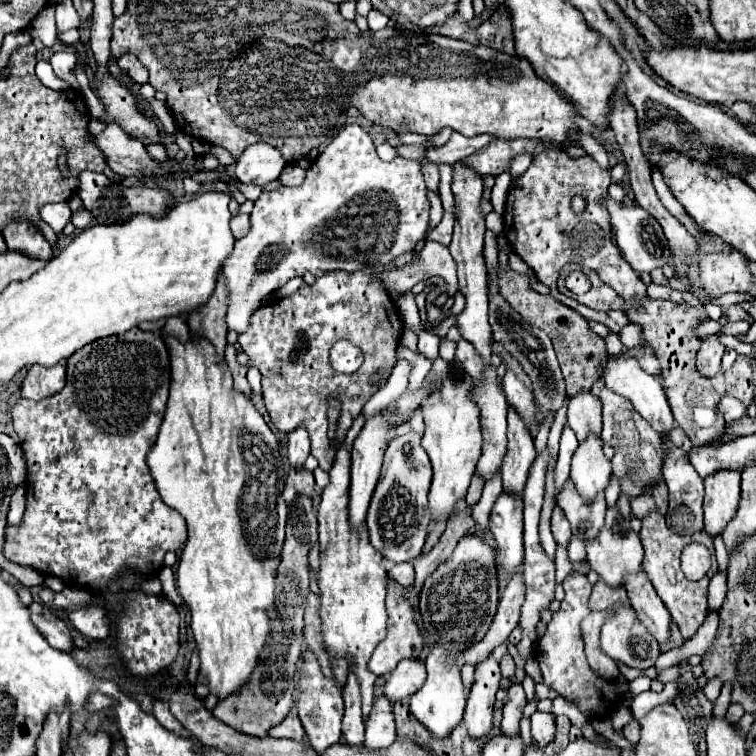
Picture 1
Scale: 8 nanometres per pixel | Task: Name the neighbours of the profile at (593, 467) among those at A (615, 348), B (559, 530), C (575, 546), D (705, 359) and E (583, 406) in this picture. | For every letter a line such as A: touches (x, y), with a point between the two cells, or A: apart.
A: apart
B: apart
C: apart
D: apart
E: touches (589, 436)

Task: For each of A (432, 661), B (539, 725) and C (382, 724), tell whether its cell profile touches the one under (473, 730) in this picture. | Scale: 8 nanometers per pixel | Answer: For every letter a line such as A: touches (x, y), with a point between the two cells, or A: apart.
A: touches (464, 706)
B: apart
C: apart

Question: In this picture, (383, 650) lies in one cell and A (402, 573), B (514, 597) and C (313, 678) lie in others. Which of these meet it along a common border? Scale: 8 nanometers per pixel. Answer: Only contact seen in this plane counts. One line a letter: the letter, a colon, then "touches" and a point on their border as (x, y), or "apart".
A: touches (397, 582)
B: apart
C: apart

